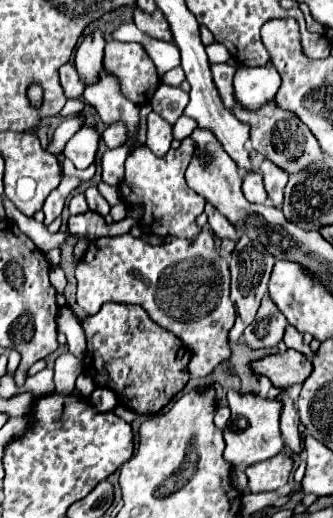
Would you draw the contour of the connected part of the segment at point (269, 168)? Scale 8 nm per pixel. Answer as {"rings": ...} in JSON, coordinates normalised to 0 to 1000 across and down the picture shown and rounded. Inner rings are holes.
{"rings":[[[802,305],[784,313],[778,332],[790,336],[808,386],[850,386],[850,363],[862,355],[868,336],[850,324],[838,324],[832,317],[820,317],[814,309],[802,309]]]}

